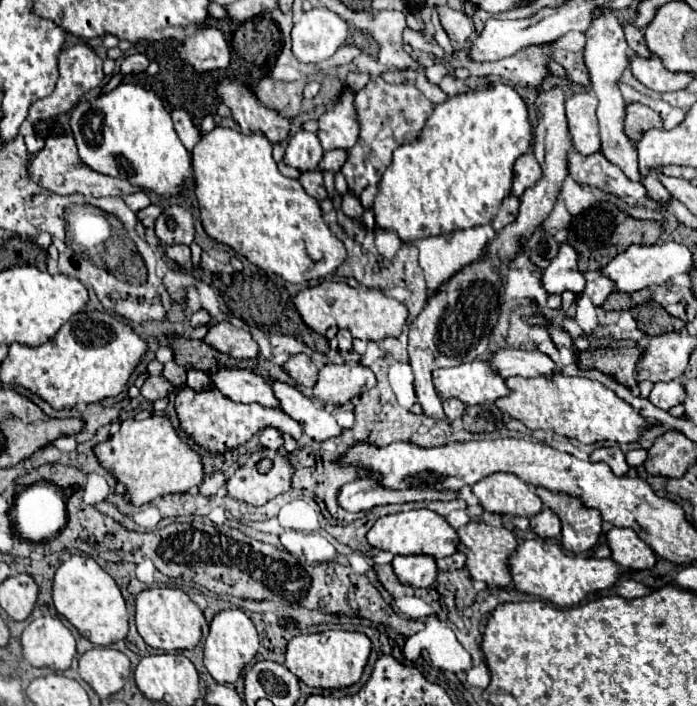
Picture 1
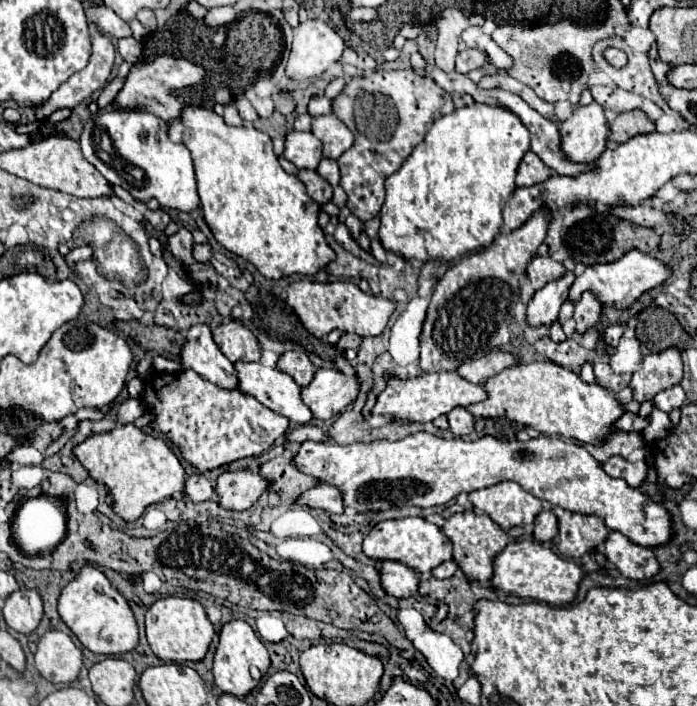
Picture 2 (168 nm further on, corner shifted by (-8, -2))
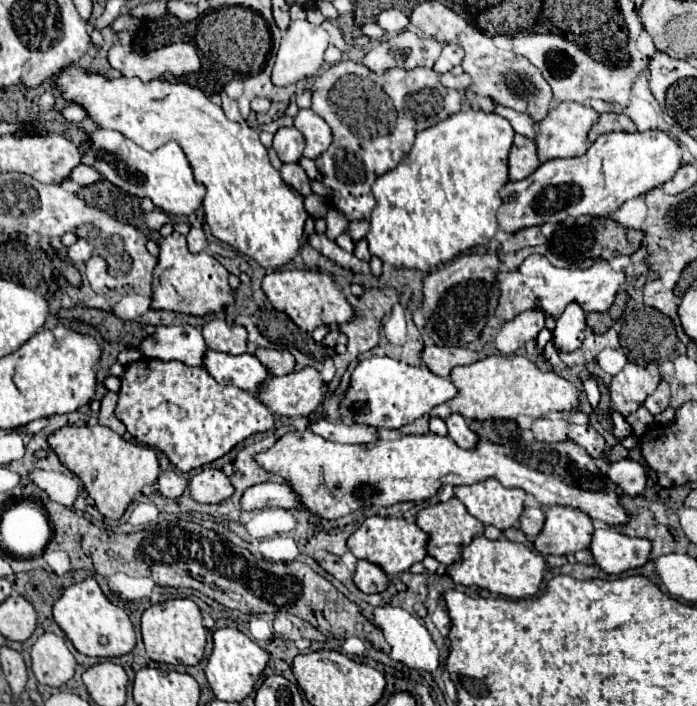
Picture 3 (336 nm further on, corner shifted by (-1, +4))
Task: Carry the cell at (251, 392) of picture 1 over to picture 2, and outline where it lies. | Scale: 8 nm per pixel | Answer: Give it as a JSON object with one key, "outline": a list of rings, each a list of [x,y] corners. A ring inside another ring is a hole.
{"outline":[[[205,323],[193,325],[189,329],[181,363],[219,387],[227,387],[229,391],[239,389],[239,377],[235,375],[235,365],[219,351],[219,347],[211,337],[209,325]]]}

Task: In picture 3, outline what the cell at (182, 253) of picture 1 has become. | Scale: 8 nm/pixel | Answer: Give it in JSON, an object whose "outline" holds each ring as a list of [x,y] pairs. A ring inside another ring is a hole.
{"outline":[[[190,227],[190,233],[186,235],[186,239],[188,239],[190,253],[200,253],[208,247],[208,239],[206,239],[202,227]]]}

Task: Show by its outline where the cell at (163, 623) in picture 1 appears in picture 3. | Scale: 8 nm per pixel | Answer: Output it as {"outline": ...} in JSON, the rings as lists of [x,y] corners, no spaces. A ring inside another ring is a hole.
{"outline":[[[170,599],[166,603],[150,605],[142,615],[142,639],[146,653],[156,663],[168,665],[198,665],[204,657],[206,627],[202,625],[202,613],[190,599]]]}

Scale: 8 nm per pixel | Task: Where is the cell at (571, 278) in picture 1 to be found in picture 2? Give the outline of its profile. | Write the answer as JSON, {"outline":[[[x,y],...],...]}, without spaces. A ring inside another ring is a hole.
{"outline":[[[567,271],[563,277],[547,283],[543,289],[539,289],[527,305],[527,321],[535,327],[551,325],[557,319],[559,309],[561,309],[563,301],[567,299],[567,287],[571,287],[573,281],[575,281],[575,273]]]}

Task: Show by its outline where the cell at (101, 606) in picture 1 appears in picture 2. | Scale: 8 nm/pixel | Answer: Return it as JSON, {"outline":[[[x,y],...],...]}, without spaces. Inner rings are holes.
{"outline":[[[83,565],[75,579],[65,585],[59,597],[59,615],[77,639],[93,653],[119,655],[135,649],[139,643],[137,621],[127,599],[95,565]]]}

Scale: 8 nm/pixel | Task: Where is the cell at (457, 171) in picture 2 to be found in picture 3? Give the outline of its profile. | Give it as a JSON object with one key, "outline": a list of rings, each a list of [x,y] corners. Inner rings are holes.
{"outline":[[[466,109],[460,111],[456,115],[450,115],[448,119],[436,123],[430,129],[424,129],[416,135],[416,141],[412,145],[410,155],[392,171],[380,175],[376,179],[376,183],[372,185],[372,193],[376,197],[376,209],[372,211],[372,221],[370,221],[370,233],[366,237],[366,241],[370,239],[370,253],[376,255],[382,263],[392,265],[394,269],[418,269],[418,271],[430,271],[434,267],[438,267],[440,263],[446,263],[450,259],[454,259],[458,253],[472,249],[472,247],[486,247],[490,243],[490,239],[494,237],[494,233],[498,231],[498,221],[496,221],[496,211],[500,207],[500,187],[508,183],[508,153],[512,147],[512,139],[514,139],[514,129],[512,125],[496,115],[496,113],[484,113],[484,111],[476,111],[476,109]]]}

